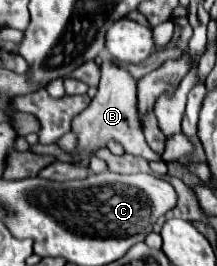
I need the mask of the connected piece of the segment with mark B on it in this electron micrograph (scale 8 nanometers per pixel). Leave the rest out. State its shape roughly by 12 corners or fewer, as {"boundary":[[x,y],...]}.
{"boundary":[[101,64],[97,96],[73,120],[85,154],[117,140],[163,160],[141,132],[135,78]]}

